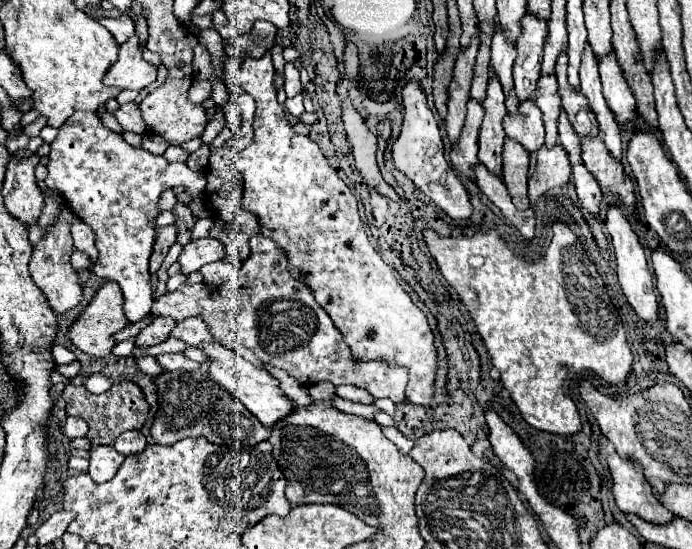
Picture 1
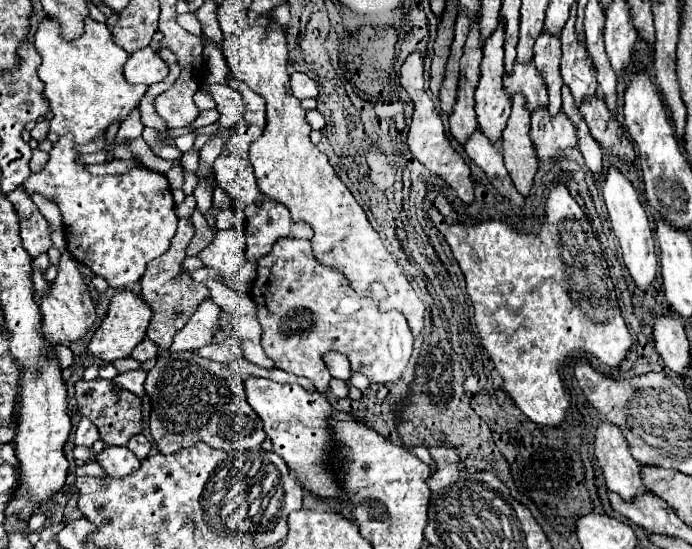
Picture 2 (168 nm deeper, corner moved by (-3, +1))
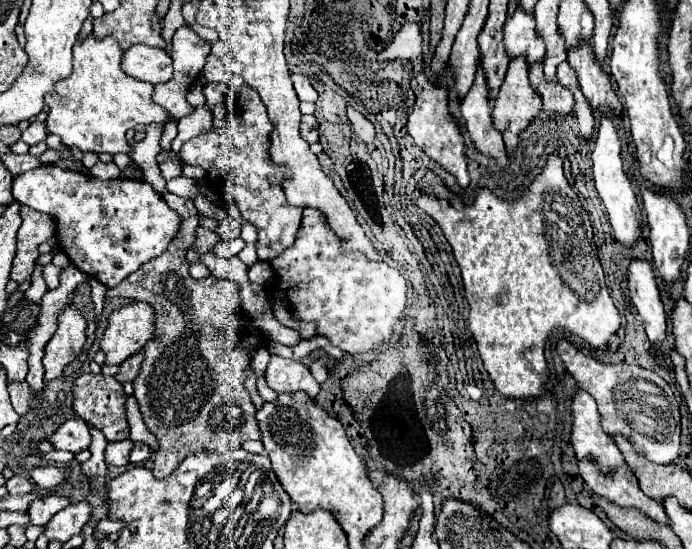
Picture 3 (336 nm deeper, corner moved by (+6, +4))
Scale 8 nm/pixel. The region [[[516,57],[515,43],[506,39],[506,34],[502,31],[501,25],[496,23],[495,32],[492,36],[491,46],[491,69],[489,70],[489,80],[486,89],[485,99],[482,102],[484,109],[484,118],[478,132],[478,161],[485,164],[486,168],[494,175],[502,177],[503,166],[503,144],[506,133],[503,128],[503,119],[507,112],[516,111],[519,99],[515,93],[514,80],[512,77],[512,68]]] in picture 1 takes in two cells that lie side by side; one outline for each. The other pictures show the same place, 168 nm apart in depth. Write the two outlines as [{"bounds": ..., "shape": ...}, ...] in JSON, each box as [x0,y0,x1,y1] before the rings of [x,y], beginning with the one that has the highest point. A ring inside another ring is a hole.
[{"bounds":[491,23,519,113],"shape":[[[496,23],[495,32],[492,36],[491,46],[491,69],[496,72],[499,83],[505,93],[505,105],[508,112],[514,113],[517,109],[519,99],[515,93],[512,68],[516,57],[515,43],[506,39],[506,34],[502,31],[501,25]]]},{"bounds":[478,69,508,177],"shape":[[[490,69],[488,75],[486,95],[482,102],[484,118],[478,132],[478,161],[485,164],[494,175],[502,177],[502,153],[506,138],[503,119],[508,108],[505,105],[505,93],[496,72]]]}]

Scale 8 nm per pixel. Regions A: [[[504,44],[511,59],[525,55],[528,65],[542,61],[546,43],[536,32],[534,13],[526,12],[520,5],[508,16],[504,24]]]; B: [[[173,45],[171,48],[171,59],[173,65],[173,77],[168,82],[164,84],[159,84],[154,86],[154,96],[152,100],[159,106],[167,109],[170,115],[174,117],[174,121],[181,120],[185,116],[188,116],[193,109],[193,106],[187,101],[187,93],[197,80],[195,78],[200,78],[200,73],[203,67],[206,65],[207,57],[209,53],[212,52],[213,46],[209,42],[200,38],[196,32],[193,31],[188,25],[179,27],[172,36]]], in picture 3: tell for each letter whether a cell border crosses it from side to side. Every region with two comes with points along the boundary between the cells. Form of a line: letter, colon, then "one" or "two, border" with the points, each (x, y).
A: one
B: one

